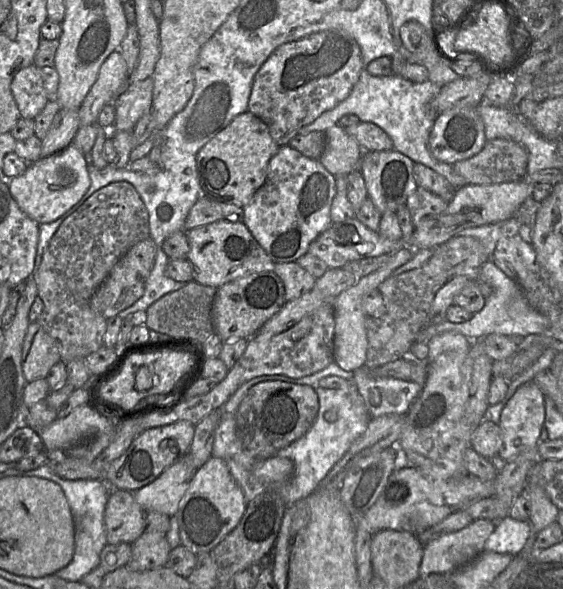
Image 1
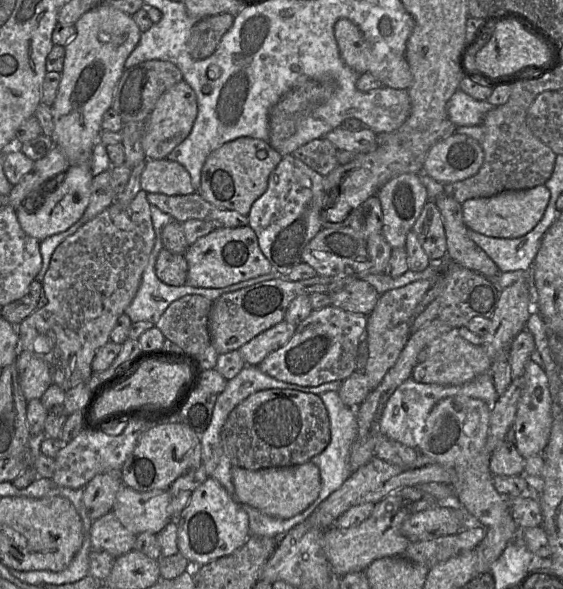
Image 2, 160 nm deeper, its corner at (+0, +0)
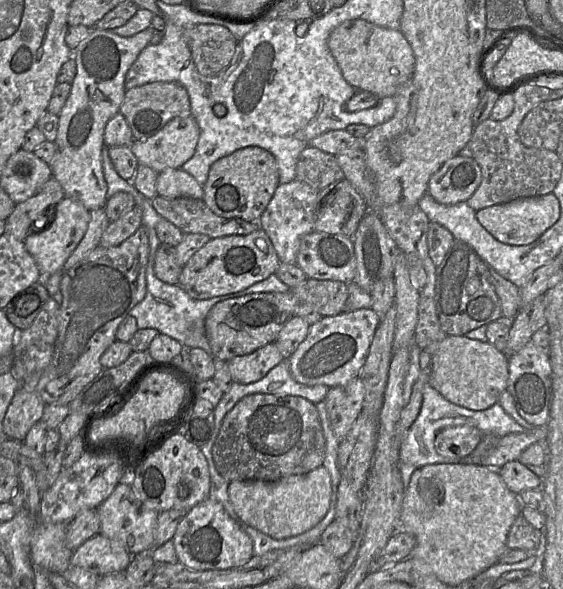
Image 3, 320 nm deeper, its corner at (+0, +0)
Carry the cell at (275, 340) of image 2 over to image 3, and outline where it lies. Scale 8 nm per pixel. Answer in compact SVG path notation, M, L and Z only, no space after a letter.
M271 342L250 354L230 359L227 366L233 382L250 384L265 377L283 359L275 342Z

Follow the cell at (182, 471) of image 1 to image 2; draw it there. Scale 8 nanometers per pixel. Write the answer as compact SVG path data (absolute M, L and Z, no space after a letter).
M123 485L119 490L113 512L131 532L159 534L171 521L168 507L170 489L140 492Z

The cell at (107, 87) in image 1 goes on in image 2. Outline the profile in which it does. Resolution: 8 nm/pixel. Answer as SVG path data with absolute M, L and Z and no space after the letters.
M88 164L70 165L60 176L47 182L36 194L27 198L15 211L23 231L42 241L70 228L88 206L93 175Z

